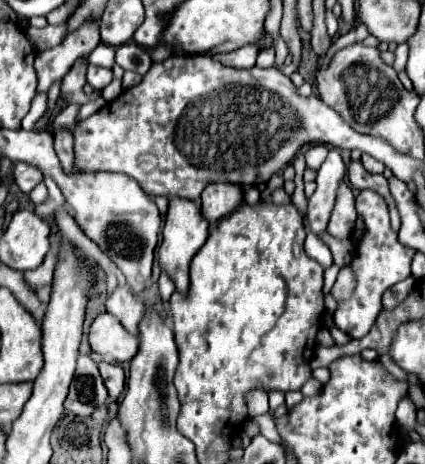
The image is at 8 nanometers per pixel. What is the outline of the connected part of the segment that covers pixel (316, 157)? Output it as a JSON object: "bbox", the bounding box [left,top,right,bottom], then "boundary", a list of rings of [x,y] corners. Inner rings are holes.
{"bbox":[306,144,328,170],"boundary":[[[322,144],[312,146],[312,148],[306,152],[306,162],[308,162],[306,166],[308,166],[310,170],[318,170],[320,164],[324,162],[326,154],[328,154],[328,148],[326,148],[326,146],[322,146]]]}

